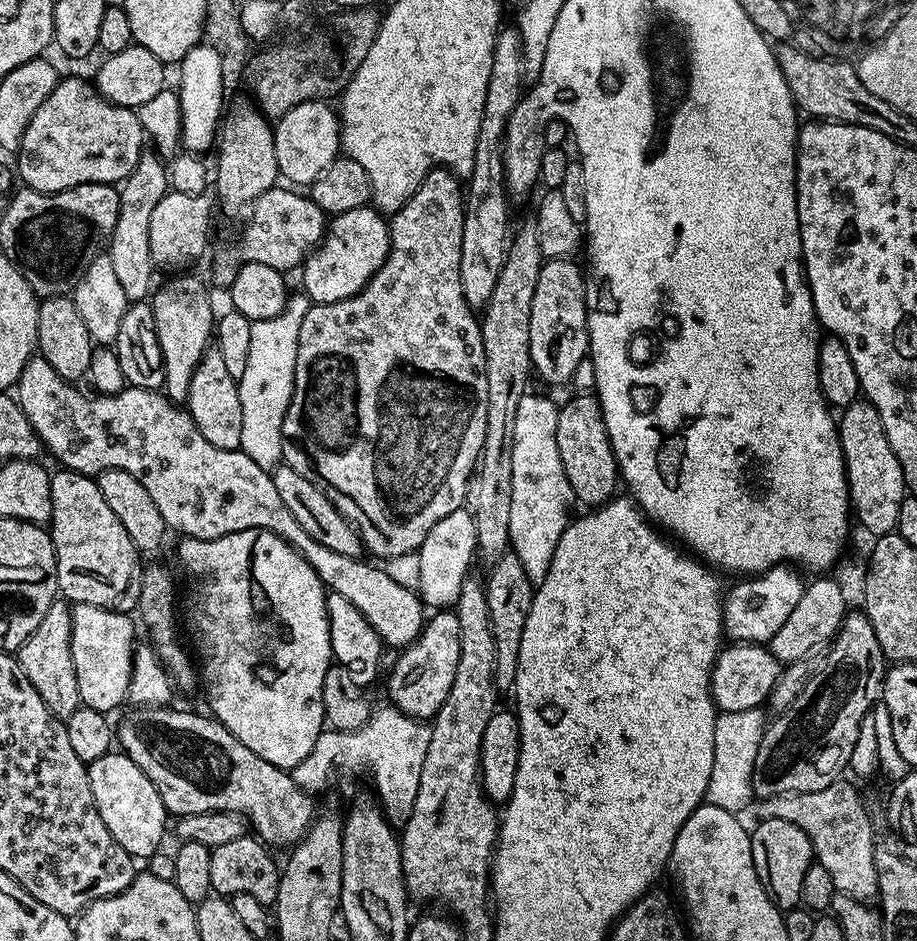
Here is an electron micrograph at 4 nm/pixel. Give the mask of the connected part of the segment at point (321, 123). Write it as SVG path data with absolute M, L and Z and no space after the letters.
M311 100L294 106L275 125L276 153L280 175L289 185L311 186L315 180L341 155L340 147L340 117L334 111L333 105L323 100Z

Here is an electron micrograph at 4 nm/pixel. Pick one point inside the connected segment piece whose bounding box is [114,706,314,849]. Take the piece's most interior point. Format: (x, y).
(197, 766)

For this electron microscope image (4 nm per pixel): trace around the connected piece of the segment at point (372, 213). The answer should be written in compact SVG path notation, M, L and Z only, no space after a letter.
M375 207L346 210L346 214L331 217L324 239L302 261L304 268L303 295L312 304L342 302L358 294L374 278L374 274L386 262L390 250L389 221Z

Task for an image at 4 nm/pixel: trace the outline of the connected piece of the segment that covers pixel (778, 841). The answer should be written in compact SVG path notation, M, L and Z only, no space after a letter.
M760 820L757 825L750 832L754 870L777 908L787 910L797 907L802 894L802 878L806 878L806 870L814 862L810 838L806 838L798 826L785 820Z

